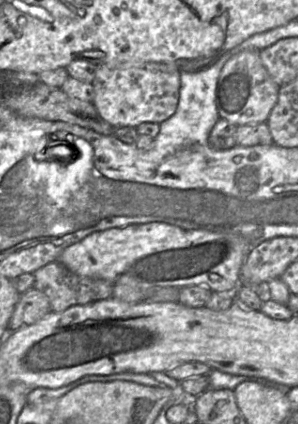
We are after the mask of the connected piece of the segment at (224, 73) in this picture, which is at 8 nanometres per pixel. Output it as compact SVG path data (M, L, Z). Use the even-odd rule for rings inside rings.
M259 51L239 52L225 63L220 72L216 89L218 114L236 126L264 123L277 102L280 87L264 67Z

